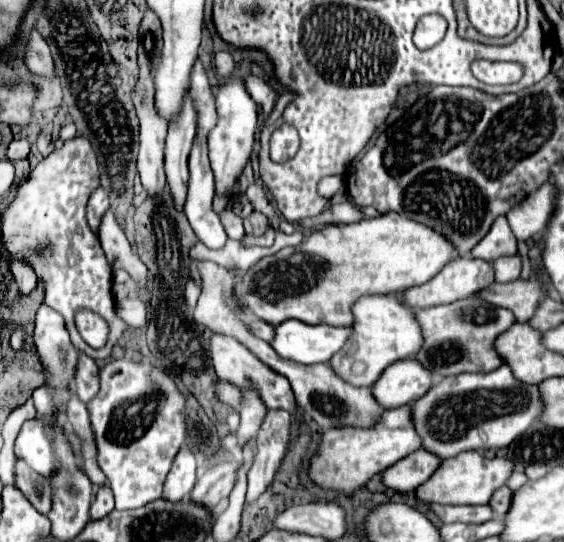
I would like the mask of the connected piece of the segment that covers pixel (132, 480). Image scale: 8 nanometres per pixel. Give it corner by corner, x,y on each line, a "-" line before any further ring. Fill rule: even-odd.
120,358
98,372
100,390
86,404
96,440
96,460
116,498
116,510
140,508
162,496
174,456
186,438
186,396
162,368

